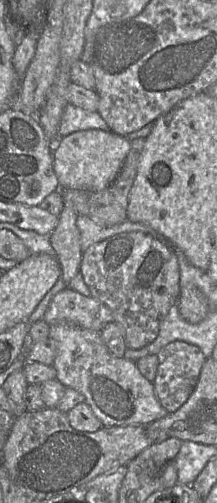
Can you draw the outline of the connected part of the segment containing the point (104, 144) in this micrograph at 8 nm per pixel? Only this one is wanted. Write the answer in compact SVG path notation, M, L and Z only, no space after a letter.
M98 129L74 132L50 143L54 171L62 189L99 192L106 189L119 175L130 151L131 141L116 133Z

